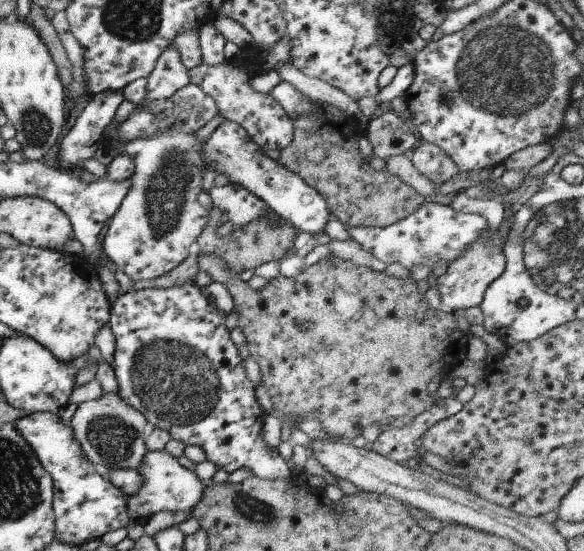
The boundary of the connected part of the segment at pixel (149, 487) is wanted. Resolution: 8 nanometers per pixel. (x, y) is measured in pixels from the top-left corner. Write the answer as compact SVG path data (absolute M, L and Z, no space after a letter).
M164 450L146 452L137 470L142 474L142 484L134 496L126 497L126 512L131 522L148 520L158 512L187 512L202 498L205 484Z

